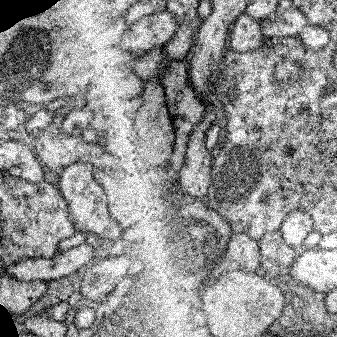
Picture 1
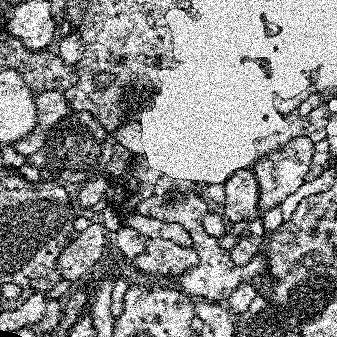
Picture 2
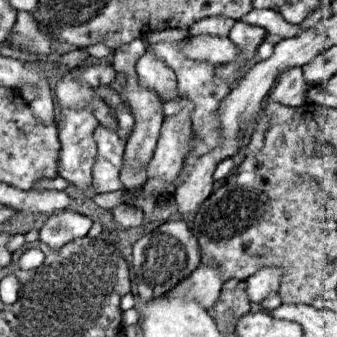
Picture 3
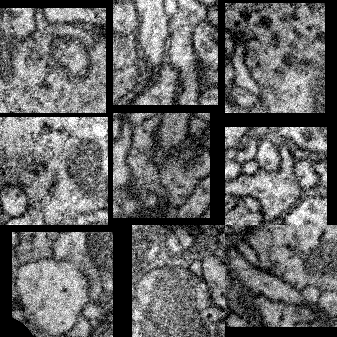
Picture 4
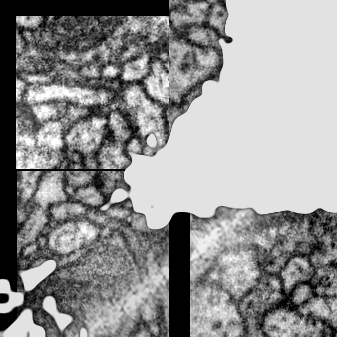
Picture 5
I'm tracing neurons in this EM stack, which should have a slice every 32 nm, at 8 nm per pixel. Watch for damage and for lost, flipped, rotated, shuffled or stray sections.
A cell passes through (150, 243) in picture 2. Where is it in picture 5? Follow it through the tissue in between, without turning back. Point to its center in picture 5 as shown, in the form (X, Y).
(86, 138)

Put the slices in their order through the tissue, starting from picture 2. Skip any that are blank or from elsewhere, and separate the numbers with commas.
2, 4, 1, 3, 5

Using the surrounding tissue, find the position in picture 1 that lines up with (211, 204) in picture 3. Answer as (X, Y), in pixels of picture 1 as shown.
(217, 172)

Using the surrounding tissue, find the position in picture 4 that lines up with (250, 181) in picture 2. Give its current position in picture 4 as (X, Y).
(211, 94)

